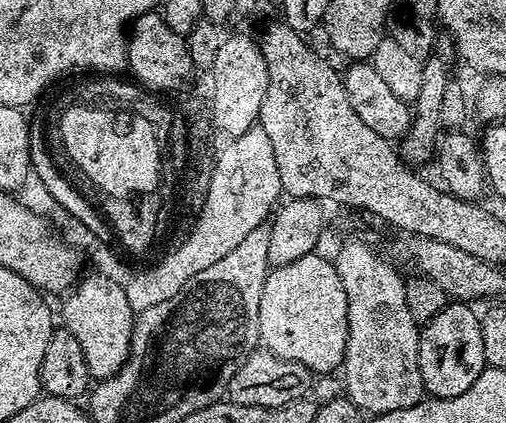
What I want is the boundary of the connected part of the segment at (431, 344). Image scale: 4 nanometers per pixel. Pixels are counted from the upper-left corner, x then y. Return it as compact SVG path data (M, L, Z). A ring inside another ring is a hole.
M465 302L446 303L445 308L420 329L417 337L419 374L430 397L450 400L471 390L475 378L479 378L479 374L487 367L483 352L481 317L469 308L472 307Z

